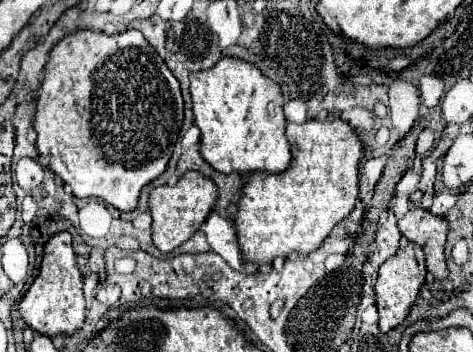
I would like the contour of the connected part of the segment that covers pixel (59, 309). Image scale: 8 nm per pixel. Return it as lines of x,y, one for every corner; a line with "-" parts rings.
58,232
46,242
40,274
22,298
18,310
22,320
42,336
72,336
82,328
86,320
86,300
82,294
82,274
78,270
68,232

